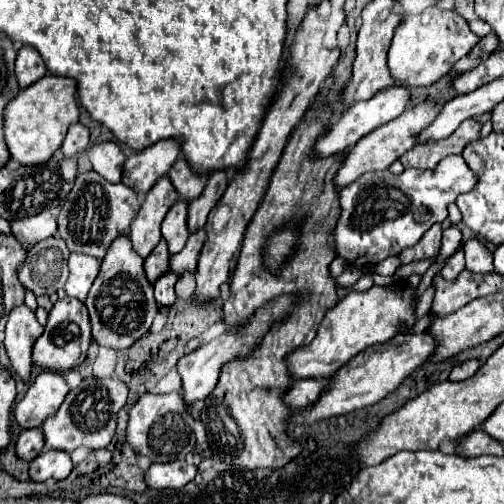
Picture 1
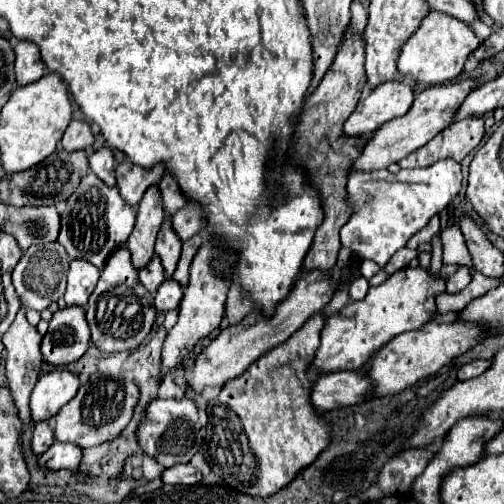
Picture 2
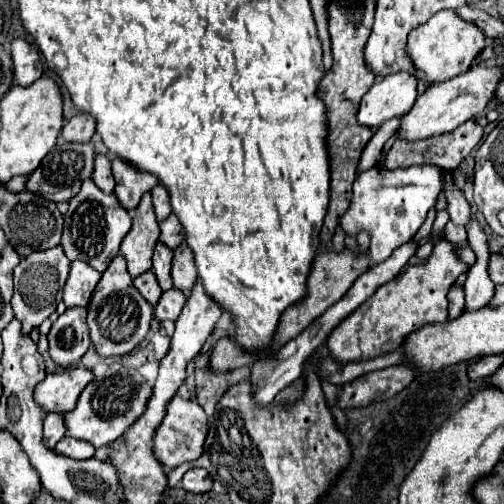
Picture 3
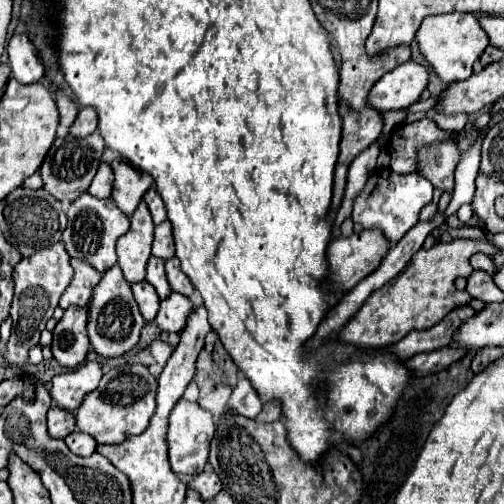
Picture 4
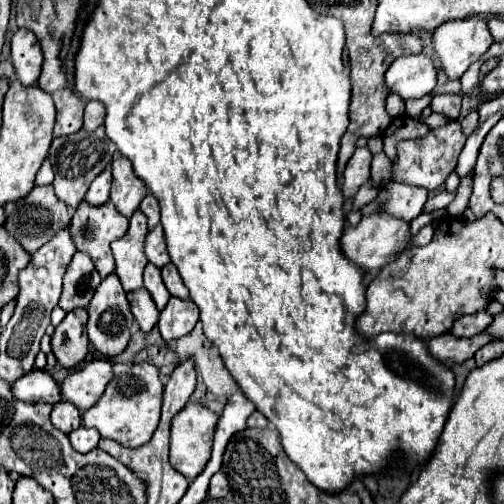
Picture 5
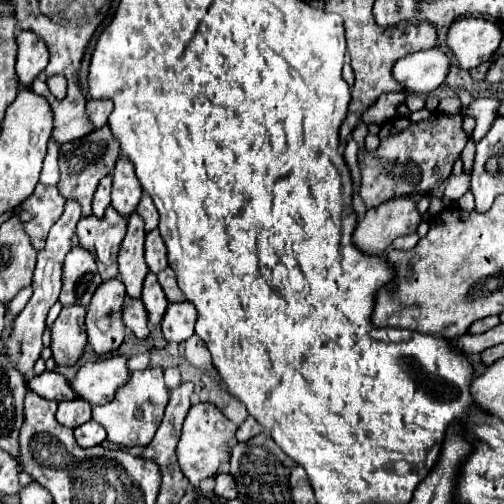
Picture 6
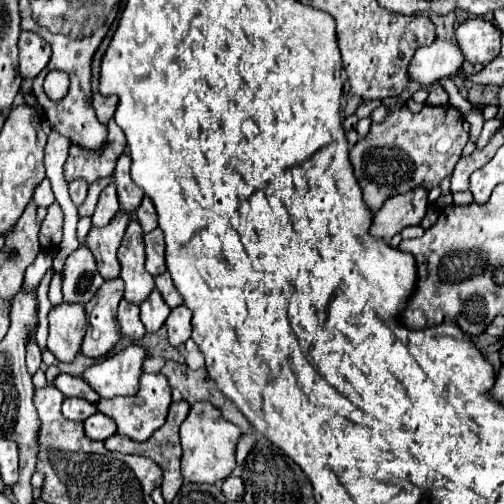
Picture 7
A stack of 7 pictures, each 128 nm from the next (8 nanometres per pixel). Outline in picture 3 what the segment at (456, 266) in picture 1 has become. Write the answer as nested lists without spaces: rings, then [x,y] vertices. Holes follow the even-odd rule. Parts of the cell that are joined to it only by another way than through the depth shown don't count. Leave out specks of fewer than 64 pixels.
[[[452,286],[450,294],[448,294],[448,302],[450,302],[448,320],[456,320],[464,312],[464,288]]]

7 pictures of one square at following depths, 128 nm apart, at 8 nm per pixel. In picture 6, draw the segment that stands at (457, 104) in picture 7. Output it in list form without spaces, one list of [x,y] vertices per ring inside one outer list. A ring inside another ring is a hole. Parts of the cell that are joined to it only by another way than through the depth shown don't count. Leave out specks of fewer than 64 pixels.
[[[478,98],[478,100],[472,100],[468,106],[462,106],[460,108],[460,114],[462,116],[470,116],[470,118],[476,120],[476,128],[474,128],[474,134],[472,134],[476,142],[492,126],[492,122],[496,118],[498,104],[500,104],[500,100],[494,100],[494,98]]]

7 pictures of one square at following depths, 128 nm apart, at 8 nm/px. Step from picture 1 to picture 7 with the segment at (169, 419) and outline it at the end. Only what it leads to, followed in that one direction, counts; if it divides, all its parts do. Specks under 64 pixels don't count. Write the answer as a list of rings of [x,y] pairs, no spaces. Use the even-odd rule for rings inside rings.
[[[196,402],[190,408],[188,418],[180,426],[180,440],[182,440],[182,476],[184,482],[206,482],[216,484],[230,476],[236,468],[236,444],[242,436],[242,430],[232,422],[224,420],[220,410],[210,402]]]

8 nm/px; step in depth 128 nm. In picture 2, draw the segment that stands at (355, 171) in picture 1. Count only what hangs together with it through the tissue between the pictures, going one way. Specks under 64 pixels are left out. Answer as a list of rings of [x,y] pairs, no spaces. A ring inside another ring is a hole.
[[[460,80],[452,84],[440,84],[440,86],[430,86],[422,90],[416,98],[408,114],[394,118],[380,126],[374,136],[368,140],[368,144],[362,148],[360,158],[354,162],[354,168],[362,170],[378,170],[378,168],[388,168],[390,164],[402,160],[410,152],[418,150],[426,142],[430,142],[438,132],[448,128],[454,122],[454,116],[458,112],[458,106],[466,100],[466,96],[476,88],[476,80]]]

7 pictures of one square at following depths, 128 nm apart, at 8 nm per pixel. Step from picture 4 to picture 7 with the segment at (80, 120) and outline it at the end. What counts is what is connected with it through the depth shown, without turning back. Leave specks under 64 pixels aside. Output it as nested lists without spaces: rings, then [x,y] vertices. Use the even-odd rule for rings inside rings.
[[[94,94],[94,110],[96,110],[96,114],[98,114],[98,120],[102,122],[102,124],[108,124],[108,120],[114,116],[114,112],[116,112],[116,104],[118,104],[118,100],[116,100],[116,96],[104,96],[104,94]]]

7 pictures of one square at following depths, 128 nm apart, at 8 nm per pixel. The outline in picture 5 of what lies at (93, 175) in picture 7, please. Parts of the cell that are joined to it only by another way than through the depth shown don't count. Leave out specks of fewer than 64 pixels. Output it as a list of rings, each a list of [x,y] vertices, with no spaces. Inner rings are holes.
[[[100,126],[94,132],[80,130],[76,134],[72,134],[72,136],[54,138],[52,146],[50,146],[50,162],[52,162],[54,172],[56,172],[56,178],[52,182],[54,190],[56,190],[56,196],[60,200],[64,200],[68,206],[76,208],[84,200],[84,196],[86,196],[92,180],[104,168],[110,166],[114,154],[116,154],[116,148],[114,148],[112,140],[108,140],[108,136],[104,132],[104,126]]]

